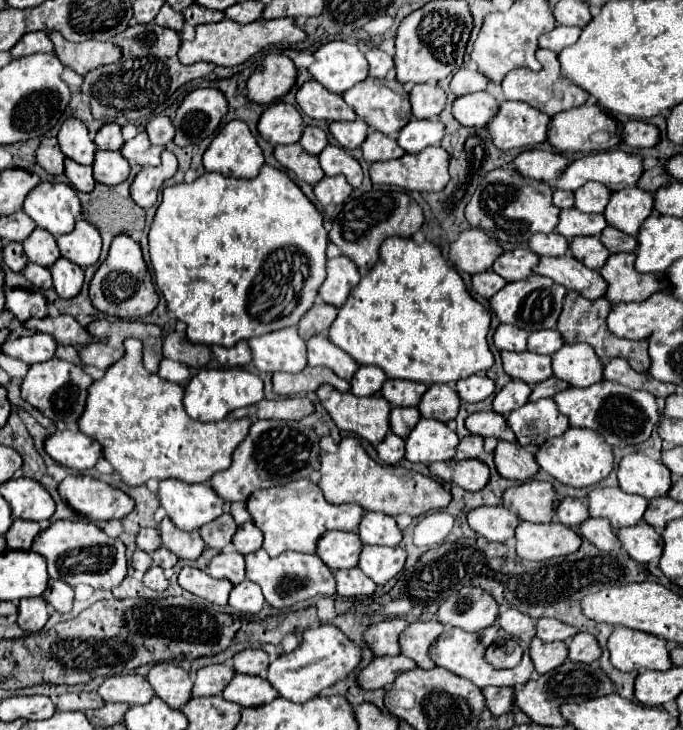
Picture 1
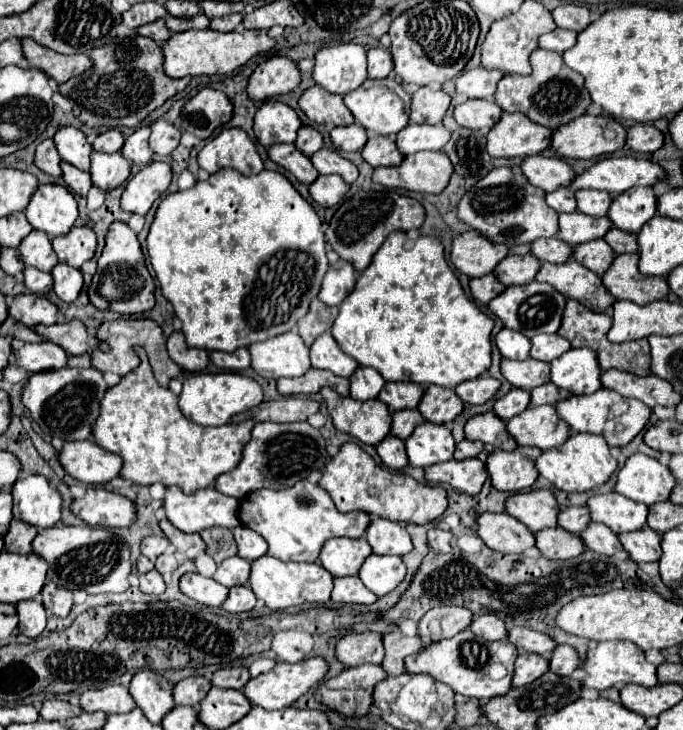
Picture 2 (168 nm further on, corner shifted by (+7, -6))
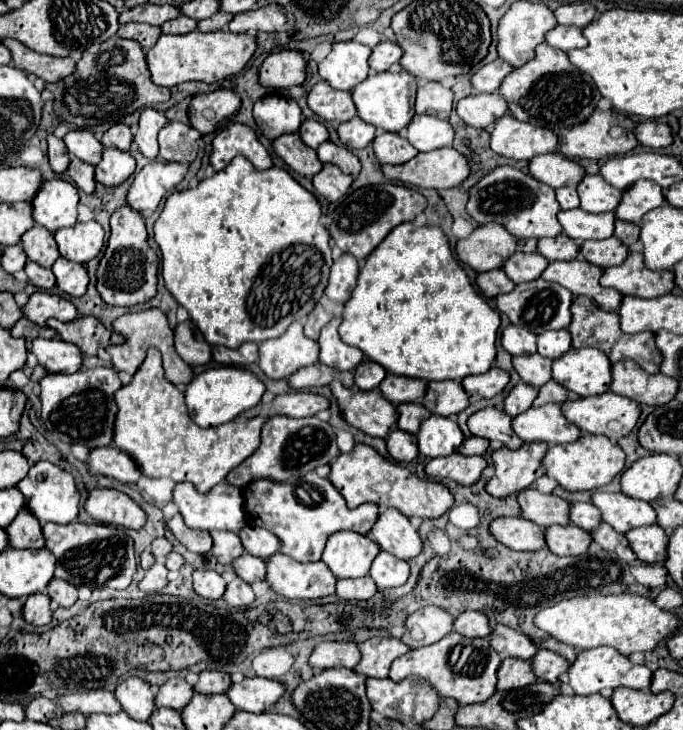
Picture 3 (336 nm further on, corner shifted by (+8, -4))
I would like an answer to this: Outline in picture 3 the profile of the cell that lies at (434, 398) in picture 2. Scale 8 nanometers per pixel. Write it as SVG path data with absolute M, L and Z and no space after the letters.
M430 381L422 399L422 405L430 413L442 417L458 415L468 407L468 403L468 395L458 381Z

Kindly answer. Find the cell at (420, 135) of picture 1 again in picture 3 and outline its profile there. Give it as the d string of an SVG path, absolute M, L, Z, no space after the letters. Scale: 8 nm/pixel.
M414 115L408 125L408 143L418 151L432 151L452 145L454 131L448 121L430 115Z

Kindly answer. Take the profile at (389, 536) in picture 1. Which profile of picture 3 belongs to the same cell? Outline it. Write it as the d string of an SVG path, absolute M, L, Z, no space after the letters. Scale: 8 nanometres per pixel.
M386 509L374 523L370 537L380 545L380 549L396 555L398 559L412 559L422 551L422 541L418 531L410 525L408 517L396 509Z

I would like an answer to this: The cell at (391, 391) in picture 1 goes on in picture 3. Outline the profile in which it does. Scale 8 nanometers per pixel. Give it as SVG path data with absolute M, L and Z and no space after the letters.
M386 375L386 379L380 383L378 387L382 391L382 395L394 403L414 403L420 401L424 397L426 391L426 383L412 379L412 377L400 377L400 375Z

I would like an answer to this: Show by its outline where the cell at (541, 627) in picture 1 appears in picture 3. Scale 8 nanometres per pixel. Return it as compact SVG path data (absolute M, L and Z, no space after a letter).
M496 625L490 639L492 639L494 649L498 649L500 653L506 653L510 657L532 659L538 651L536 643L530 637L526 637L524 633L516 631L512 627L506 627L506 625Z

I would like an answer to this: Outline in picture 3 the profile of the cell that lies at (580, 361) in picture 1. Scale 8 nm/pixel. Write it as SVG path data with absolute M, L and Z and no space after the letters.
M594 347L570 349L554 361L552 379L582 397L598 395L608 391L610 361Z

